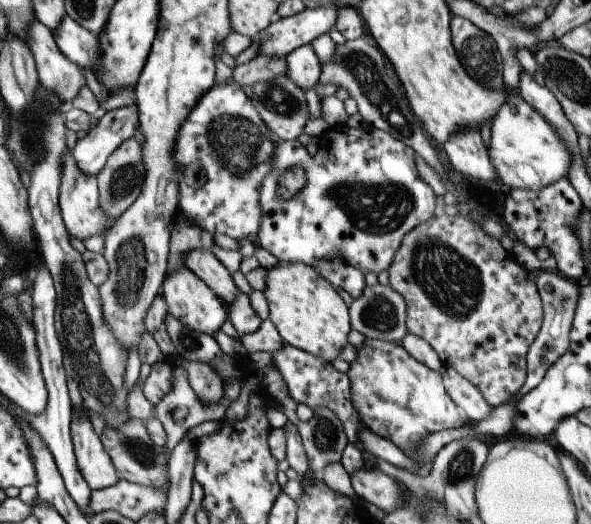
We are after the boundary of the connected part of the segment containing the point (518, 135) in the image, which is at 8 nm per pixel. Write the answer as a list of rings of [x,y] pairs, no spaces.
[[[519,94],[506,95],[505,101],[492,117],[486,152],[493,164],[496,179],[510,188],[538,190],[559,178],[565,178],[570,168],[571,156],[563,142]]]

